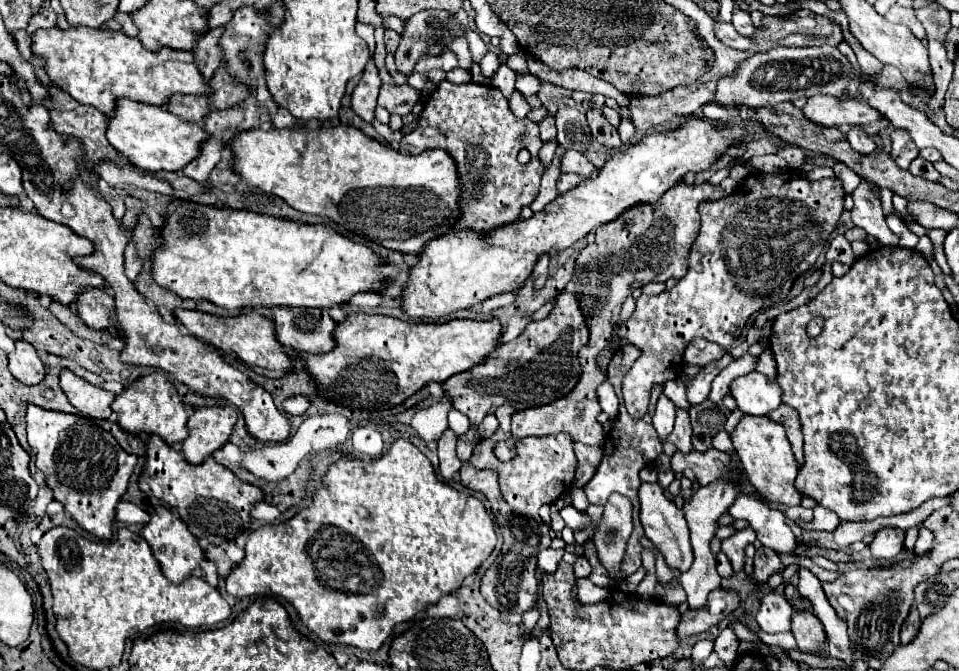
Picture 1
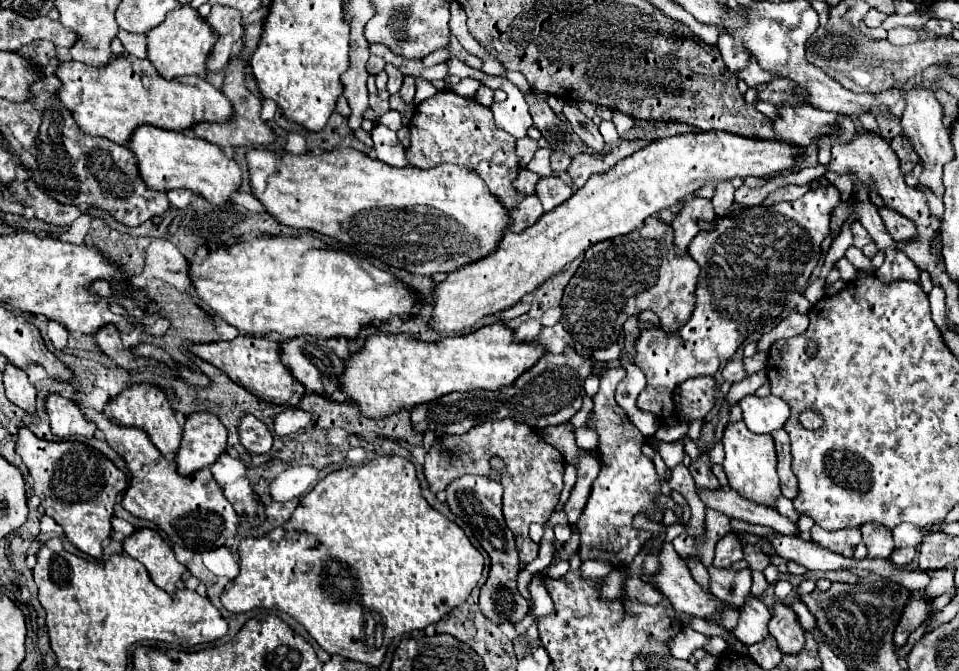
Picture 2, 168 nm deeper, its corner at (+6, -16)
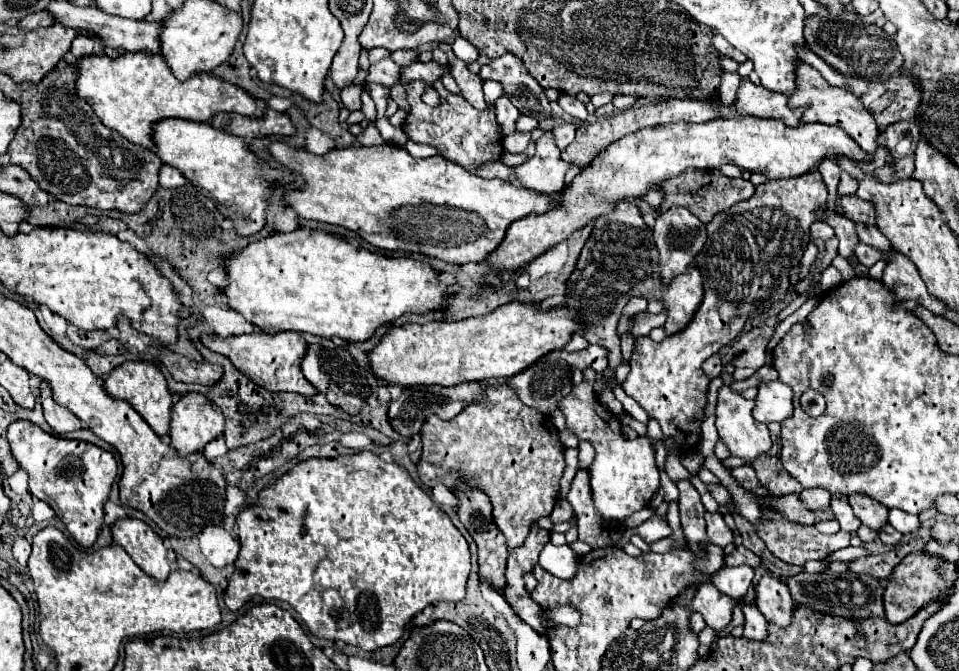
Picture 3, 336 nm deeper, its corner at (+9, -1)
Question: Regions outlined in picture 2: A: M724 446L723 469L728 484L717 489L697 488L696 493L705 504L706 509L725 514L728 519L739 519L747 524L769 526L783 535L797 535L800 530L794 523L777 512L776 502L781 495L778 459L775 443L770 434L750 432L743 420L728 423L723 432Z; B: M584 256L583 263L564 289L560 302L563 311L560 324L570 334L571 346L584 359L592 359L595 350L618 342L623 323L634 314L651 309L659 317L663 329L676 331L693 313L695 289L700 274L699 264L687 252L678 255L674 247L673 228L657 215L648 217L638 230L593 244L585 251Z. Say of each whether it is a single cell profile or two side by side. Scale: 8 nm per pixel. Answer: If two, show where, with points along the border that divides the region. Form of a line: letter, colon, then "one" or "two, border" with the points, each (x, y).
A: two, border (727, 484), (746, 499), (775, 509)
B: one

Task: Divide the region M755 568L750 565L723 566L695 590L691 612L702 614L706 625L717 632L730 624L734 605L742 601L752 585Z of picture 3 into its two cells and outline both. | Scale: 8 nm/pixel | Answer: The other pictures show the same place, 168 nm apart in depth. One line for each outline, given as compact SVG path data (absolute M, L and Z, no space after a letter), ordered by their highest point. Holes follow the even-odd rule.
M750 565L723 566L707 580L724 595L742 601L748 587L752 585L754 574L755 568L750 567Z
M706 580L695 590L694 598L691 598L689 606L691 612L701 613L706 625L717 632L730 624L732 611L737 602L718 591L718 588Z

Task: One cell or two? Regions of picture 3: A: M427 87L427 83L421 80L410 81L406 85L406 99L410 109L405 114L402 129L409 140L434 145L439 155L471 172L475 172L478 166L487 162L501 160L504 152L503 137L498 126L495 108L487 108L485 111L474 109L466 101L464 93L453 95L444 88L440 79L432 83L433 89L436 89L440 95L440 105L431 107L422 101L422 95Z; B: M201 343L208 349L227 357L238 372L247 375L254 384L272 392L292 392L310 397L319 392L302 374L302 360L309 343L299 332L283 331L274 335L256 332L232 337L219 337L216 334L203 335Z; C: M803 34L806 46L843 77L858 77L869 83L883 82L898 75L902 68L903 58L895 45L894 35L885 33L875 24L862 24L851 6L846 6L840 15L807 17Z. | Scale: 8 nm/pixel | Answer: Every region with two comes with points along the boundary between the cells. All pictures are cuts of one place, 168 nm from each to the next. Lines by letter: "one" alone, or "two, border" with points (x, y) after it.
A: one
B: one
C: one

